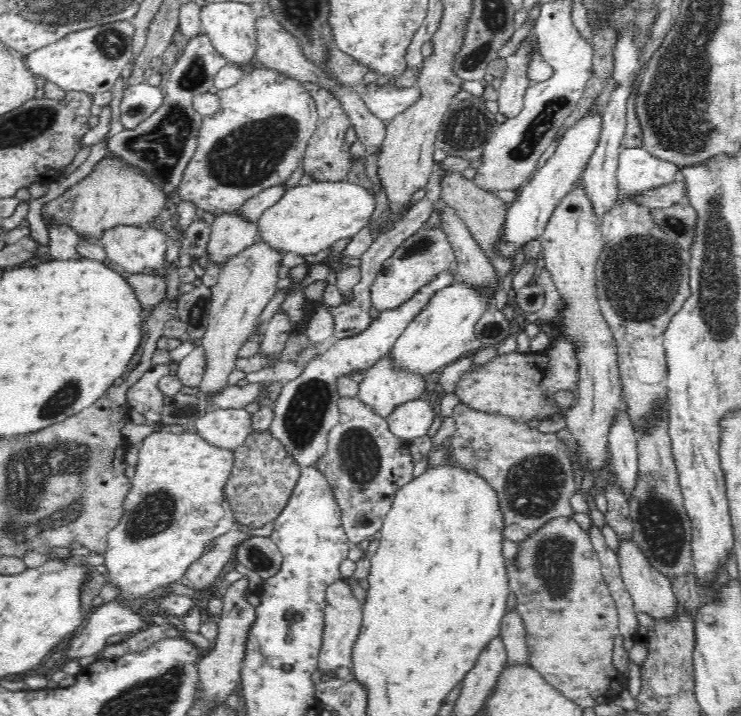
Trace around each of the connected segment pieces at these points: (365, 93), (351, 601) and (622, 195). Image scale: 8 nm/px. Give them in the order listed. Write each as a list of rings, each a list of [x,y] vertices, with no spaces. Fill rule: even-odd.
[[[379,79],[361,86],[360,97],[374,115],[387,122],[418,102],[422,91],[418,84],[403,88],[389,80]]]
[[[340,578],[328,585],[323,604],[323,631],[317,660],[318,669],[328,671],[349,666],[351,644],[354,642],[355,634],[358,634],[360,621],[361,605],[352,594],[347,581]]]
[[[621,147],[617,156],[617,204],[630,195],[678,178],[677,167],[670,161],[652,156],[641,148]]]

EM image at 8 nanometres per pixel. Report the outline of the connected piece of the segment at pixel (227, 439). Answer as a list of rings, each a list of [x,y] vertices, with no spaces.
[[[210,408],[202,418],[196,418],[191,429],[210,446],[236,450],[252,432],[252,414],[242,409]]]

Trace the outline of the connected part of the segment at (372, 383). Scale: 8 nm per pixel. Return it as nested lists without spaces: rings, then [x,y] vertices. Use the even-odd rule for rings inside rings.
[[[387,355],[363,375],[355,398],[380,418],[405,402],[422,398],[427,388],[424,375],[393,370]]]

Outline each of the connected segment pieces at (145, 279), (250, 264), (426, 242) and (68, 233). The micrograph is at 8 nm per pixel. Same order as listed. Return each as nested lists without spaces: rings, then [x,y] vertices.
[[[164,271],[160,272],[160,276],[134,274],[126,275],[124,278],[139,304],[141,314],[139,328],[142,337],[145,337],[147,334],[148,316],[152,314],[152,310],[166,296],[167,283],[165,273]]]
[[[256,243],[236,255],[223,265],[218,282],[209,288],[208,324],[199,345],[205,365],[198,388],[205,398],[218,396],[228,386],[228,375],[235,368],[238,351],[252,335],[258,317],[276,293],[278,271],[285,254],[266,247],[264,243]]]
[[[425,224],[412,236],[408,236],[395,245],[390,253],[390,258],[384,260],[370,287],[372,307],[376,308],[378,312],[386,307],[395,307],[435,274],[454,268],[456,263],[456,253],[450,243],[449,234],[442,224],[434,224],[434,226]]]
[[[52,224],[47,226],[50,235],[48,242],[48,256],[54,261],[76,261],[83,257],[76,249],[79,244],[79,237],[66,225]]]

